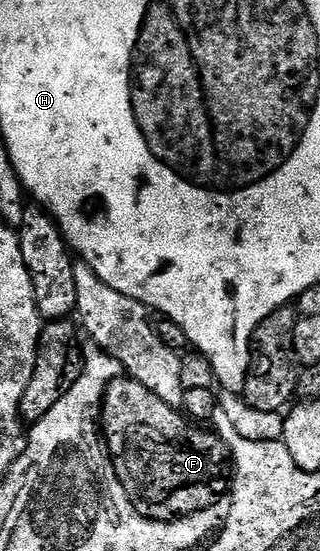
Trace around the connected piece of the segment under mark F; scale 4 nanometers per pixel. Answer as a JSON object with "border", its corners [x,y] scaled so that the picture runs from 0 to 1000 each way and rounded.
{"border":[[[369,688],[328,711],[309,751],[309,771],[372,862],[372,877],[384,877],[384,891],[397,891],[428,929],[475,946],[534,946],[600,931],[631,931],[638,924],[675,917],[678,907],[722,887],[722,824],[700,799],[666,786],[638,786],[628,780],[638,777],[606,775],[575,762],[528,764],[503,779],[503,748],[519,748],[519,742],[519,735],[481,724],[478,713],[447,702],[447,695]]]}

